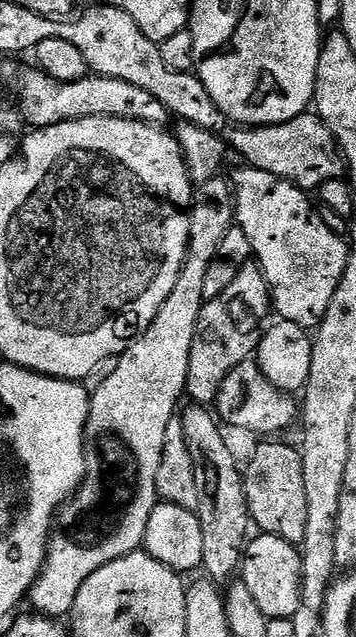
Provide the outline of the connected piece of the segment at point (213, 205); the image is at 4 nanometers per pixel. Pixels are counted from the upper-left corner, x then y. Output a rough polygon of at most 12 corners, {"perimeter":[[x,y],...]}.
{"perimeter":[[194,195],[181,276],[91,394],[87,477],[59,507],[29,602],[70,615],[143,546],[187,388],[205,275],[235,222]]}

